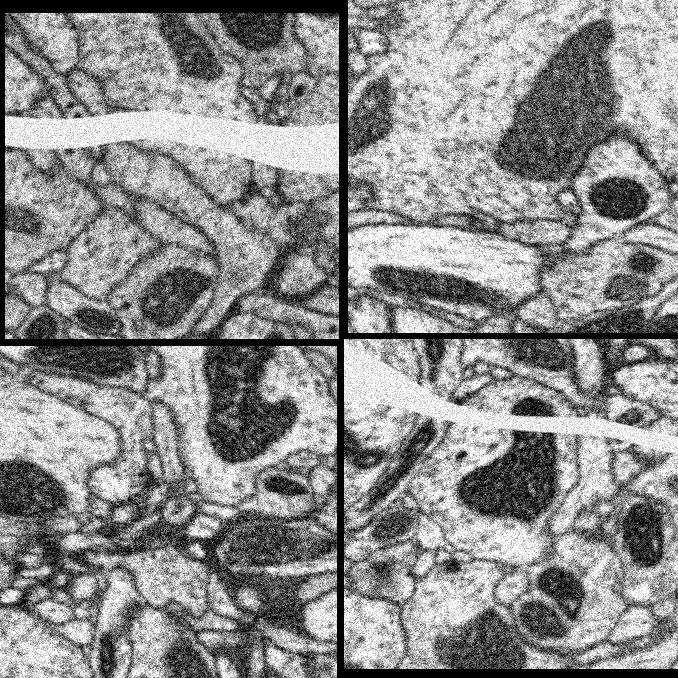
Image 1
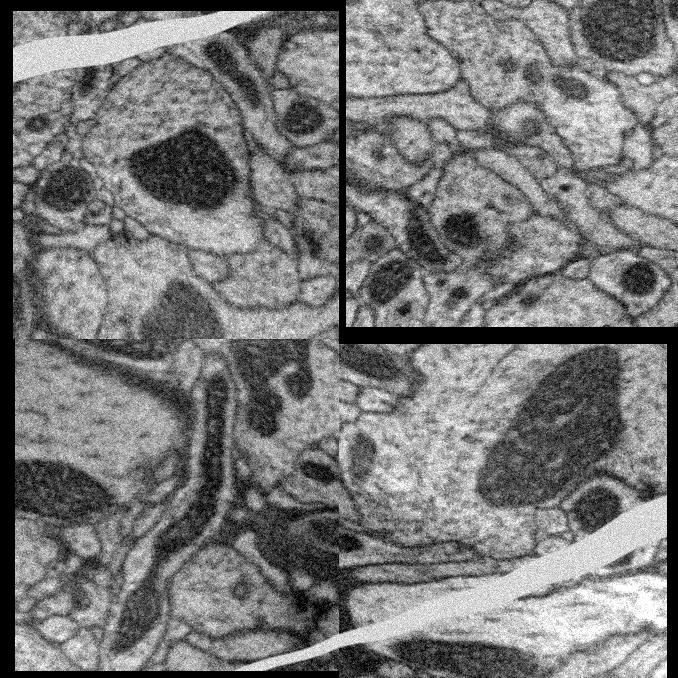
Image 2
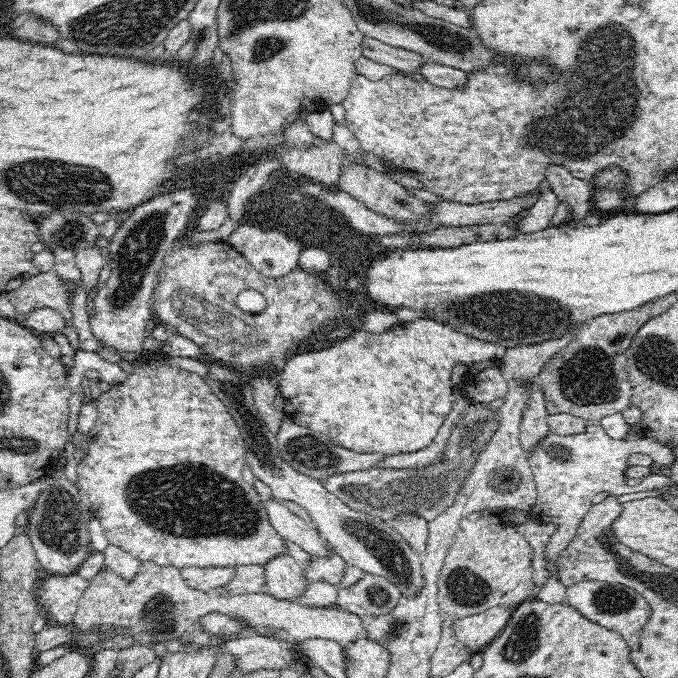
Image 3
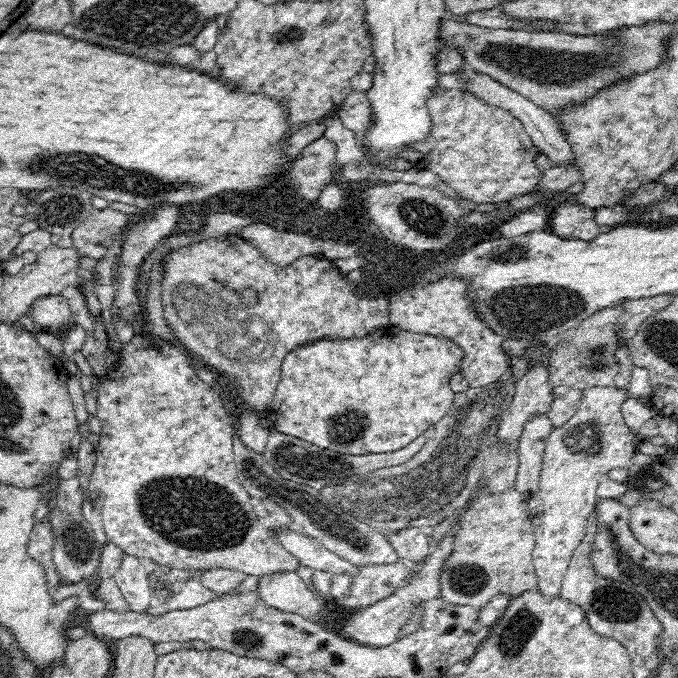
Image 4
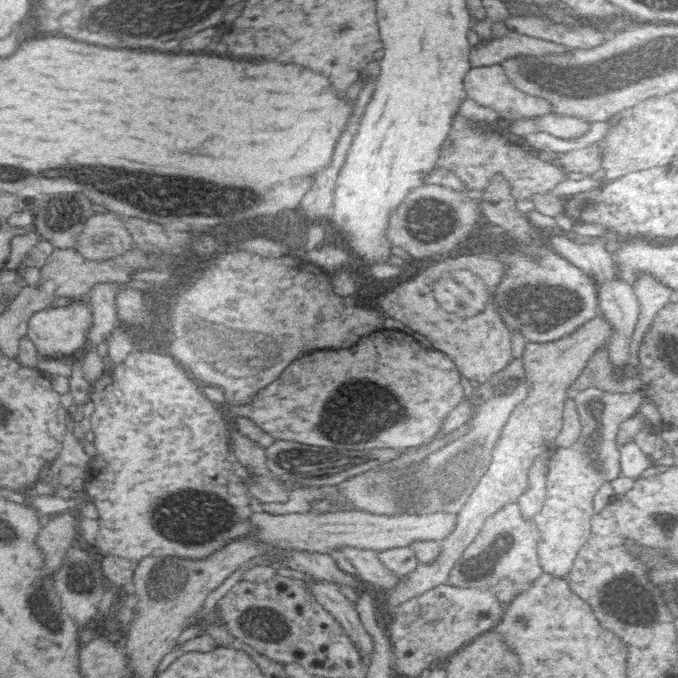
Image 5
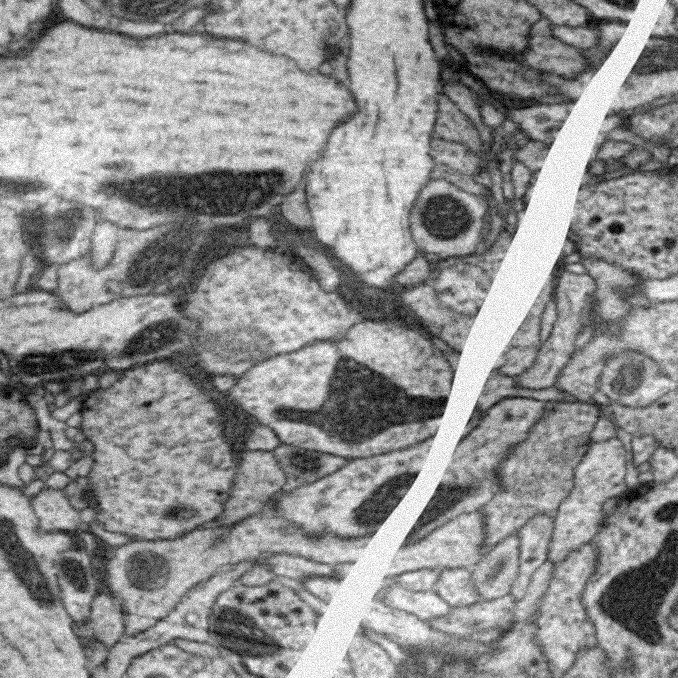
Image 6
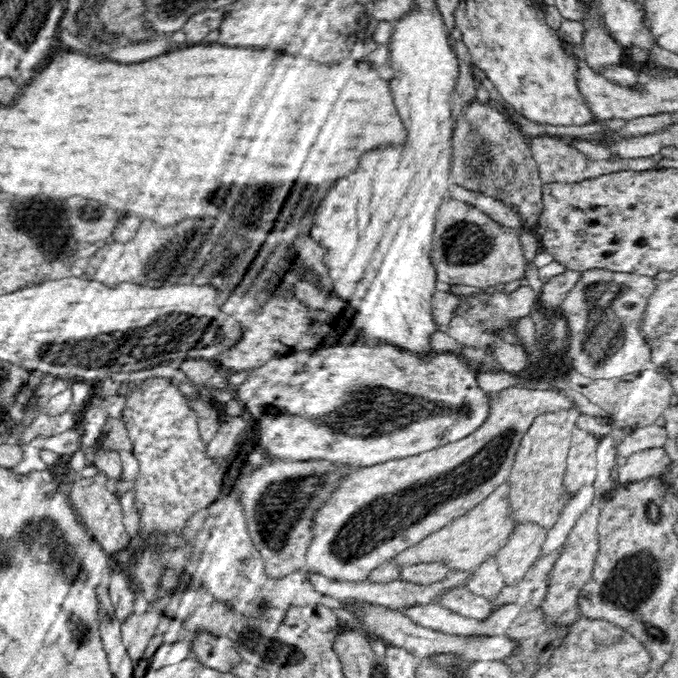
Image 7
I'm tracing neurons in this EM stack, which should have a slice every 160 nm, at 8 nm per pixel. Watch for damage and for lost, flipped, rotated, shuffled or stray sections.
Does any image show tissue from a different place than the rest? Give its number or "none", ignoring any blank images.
none

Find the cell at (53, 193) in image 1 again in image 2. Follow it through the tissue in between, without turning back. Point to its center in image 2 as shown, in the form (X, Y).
(371, 160)

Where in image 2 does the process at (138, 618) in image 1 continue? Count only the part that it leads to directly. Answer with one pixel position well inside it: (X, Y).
(216, 51)

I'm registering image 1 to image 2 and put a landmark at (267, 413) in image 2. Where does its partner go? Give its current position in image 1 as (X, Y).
(238, 431)

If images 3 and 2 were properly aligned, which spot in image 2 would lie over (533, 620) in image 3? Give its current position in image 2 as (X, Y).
(548, 282)

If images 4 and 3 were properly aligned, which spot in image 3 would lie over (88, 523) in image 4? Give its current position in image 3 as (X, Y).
(82, 527)

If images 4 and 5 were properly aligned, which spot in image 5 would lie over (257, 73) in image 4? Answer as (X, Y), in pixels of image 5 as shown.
(269, 60)

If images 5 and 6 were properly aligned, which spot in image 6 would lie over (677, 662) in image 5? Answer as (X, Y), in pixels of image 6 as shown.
(670, 670)

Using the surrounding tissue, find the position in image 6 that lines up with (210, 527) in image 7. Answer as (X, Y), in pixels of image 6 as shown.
(200, 522)

